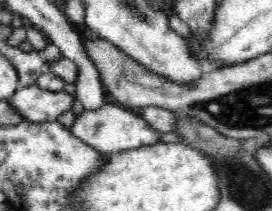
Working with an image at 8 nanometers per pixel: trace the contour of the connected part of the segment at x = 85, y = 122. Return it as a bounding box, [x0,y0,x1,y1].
[70,102,159,155]

